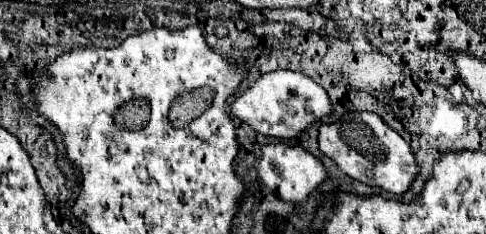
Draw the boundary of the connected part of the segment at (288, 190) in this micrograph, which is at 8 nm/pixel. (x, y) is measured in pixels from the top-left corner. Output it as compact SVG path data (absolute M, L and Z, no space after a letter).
M266 143L260 147L260 157L256 161L258 177L262 179L264 187L268 187L278 199L302 203L306 197L326 179L324 165L300 145L286 145L286 143Z

